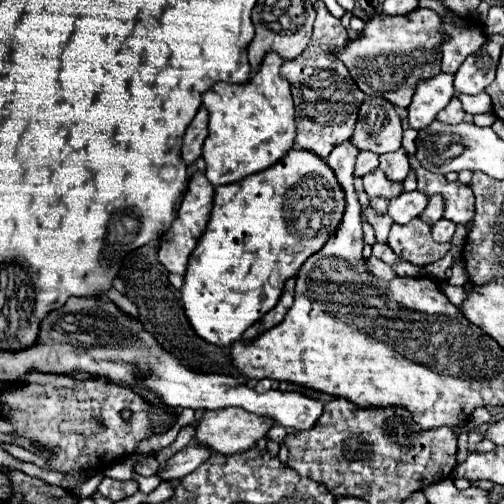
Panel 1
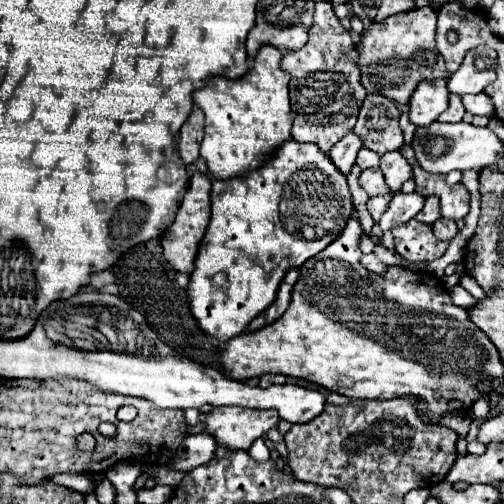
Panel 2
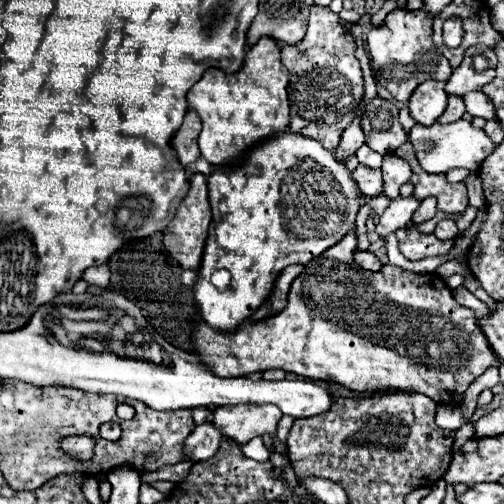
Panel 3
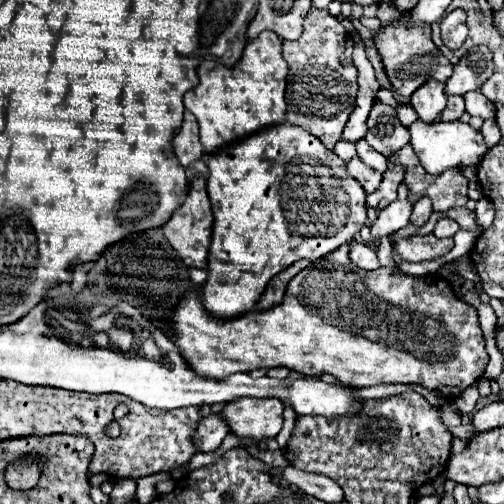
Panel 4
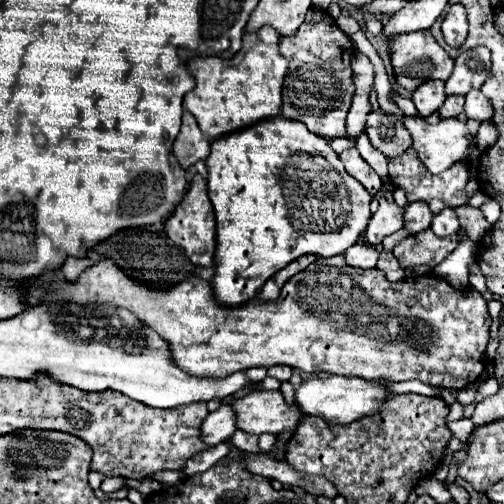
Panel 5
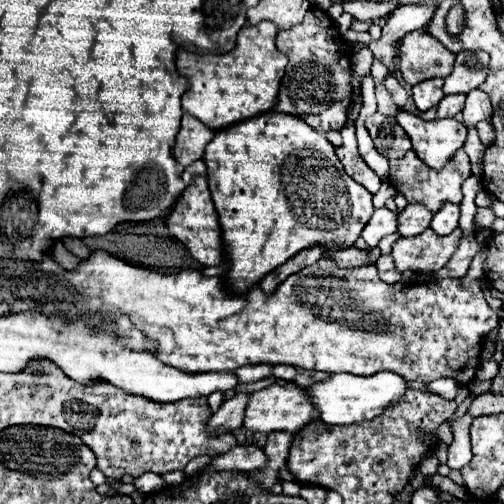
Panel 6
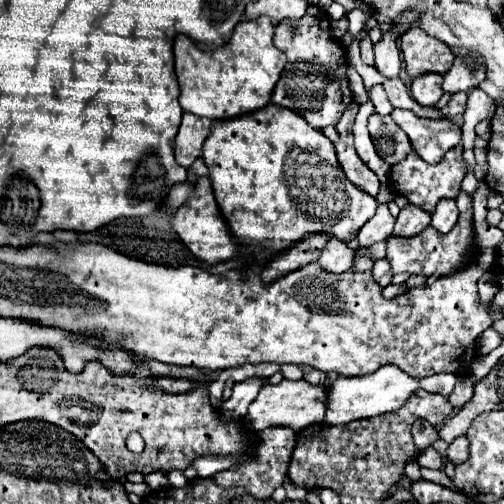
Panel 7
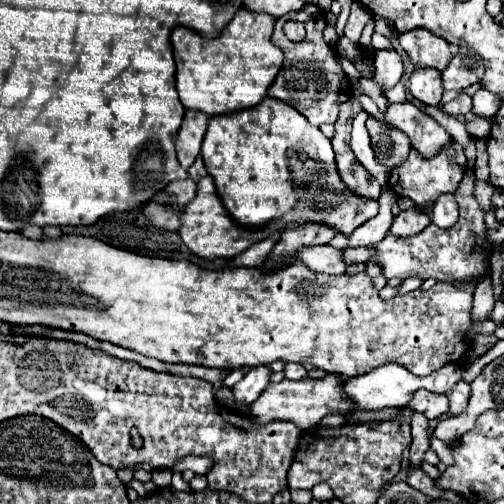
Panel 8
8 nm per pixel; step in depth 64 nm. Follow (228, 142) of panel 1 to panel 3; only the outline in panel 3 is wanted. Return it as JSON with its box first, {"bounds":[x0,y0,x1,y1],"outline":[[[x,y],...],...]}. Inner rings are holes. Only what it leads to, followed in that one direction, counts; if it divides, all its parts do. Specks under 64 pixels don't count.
{"bounds":[186,36,290,166],"outline":[[[262,36],[248,48],[238,72],[228,74],[220,68],[208,68],[186,96],[188,108],[196,110],[202,120],[202,132],[198,138],[202,156],[212,166],[232,164],[256,142],[286,130],[290,116],[286,86],[288,68],[284,68],[280,60],[280,42],[270,36]]]}

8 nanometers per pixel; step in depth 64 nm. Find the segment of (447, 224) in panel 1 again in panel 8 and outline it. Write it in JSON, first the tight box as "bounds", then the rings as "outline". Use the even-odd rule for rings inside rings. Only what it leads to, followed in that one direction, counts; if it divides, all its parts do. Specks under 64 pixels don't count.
{"bounds":[432,194,458,228],"outline":[[[444,194],[436,200],[434,208],[432,208],[432,222],[440,228],[448,228],[452,224],[456,224],[458,220],[458,204],[454,194]]]}

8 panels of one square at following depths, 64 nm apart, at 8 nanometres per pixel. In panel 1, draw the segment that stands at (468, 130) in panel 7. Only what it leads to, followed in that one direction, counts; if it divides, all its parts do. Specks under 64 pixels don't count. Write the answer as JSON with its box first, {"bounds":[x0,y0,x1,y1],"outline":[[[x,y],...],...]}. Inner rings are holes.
{"bounds":[458,92,492,114],"outline":[[[480,92],[476,96],[460,94],[458,98],[460,98],[460,102],[462,102],[462,106],[464,106],[464,110],[468,114],[484,114],[484,112],[492,110],[492,100],[490,100],[490,96],[486,92]]]}

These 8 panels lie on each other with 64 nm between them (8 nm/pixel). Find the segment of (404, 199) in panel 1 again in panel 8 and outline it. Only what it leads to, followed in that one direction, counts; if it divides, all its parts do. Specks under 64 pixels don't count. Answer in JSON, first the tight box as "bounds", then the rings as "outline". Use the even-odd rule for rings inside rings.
{"bounds":[348,190,396,246],"outline":[[[382,190],[378,199],[379,211],[374,218],[358,226],[348,238],[348,246],[368,246],[376,244],[380,238],[388,234],[388,228],[392,224],[392,204],[396,202],[396,196],[390,190]]]}

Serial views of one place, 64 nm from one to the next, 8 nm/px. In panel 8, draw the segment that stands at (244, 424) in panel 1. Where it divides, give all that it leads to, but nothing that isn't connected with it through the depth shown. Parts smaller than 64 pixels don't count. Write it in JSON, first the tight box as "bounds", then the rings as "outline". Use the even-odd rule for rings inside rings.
{"bounds":[250,374,354,430],"outline":[[[326,374],[324,378],[304,378],[304,380],[282,380],[280,384],[268,384],[256,402],[250,404],[250,414],[258,424],[270,420],[292,420],[300,430],[308,430],[320,422],[320,418],[332,412],[348,412],[354,406],[344,392],[344,378],[338,374]]]}

